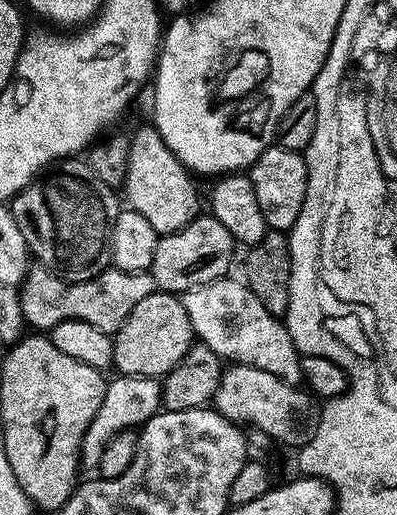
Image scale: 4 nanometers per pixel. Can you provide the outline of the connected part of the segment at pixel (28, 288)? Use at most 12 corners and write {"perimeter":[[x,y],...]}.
{"perimeter":[[38,263],[19,289],[35,331],[80,321],[114,335],[156,292],[150,272],[108,267],[62,281]]}

